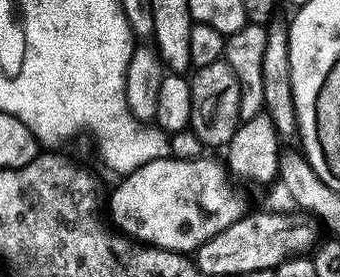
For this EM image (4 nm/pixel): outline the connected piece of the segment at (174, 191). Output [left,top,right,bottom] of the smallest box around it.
[107,155,243,254]

